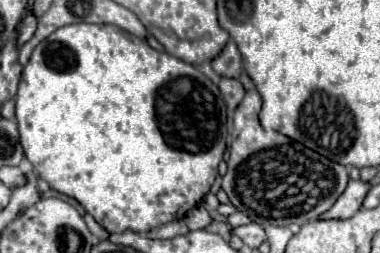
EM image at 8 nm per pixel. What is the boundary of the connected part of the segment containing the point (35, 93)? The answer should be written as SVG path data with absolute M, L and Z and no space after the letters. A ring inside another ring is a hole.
M68 24L58 30L54 30L46 40L42 40L28 64L24 66L20 84L18 84L18 94L16 94L16 120L20 126L20 144L24 148L26 158L32 162L32 166L40 172L40 176L54 188L56 192L62 192L82 204L82 208L94 216L94 220L112 232L126 232L134 230L138 234L146 234L156 226L168 224L172 220L184 218L184 214L198 206L202 198L210 192L210 186L218 174L218 164L226 152L226 104L224 98L218 90L218 86L208 80L198 68L192 64L182 62L176 56L170 56L166 52L158 52L150 48L142 38L136 38L128 32L124 32L118 26L112 24Z

